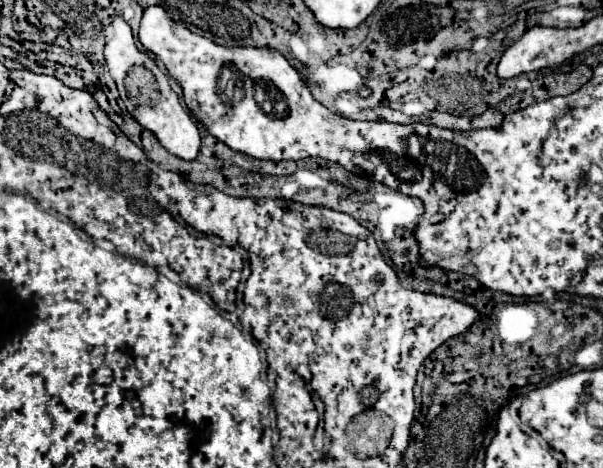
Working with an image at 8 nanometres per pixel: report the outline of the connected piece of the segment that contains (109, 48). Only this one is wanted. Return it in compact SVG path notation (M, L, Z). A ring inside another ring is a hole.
M116 16L106 30L106 46L104 58L110 70L110 76L118 84L118 92L122 102L126 104L128 112L150 132L156 134L160 144L174 156L182 160L194 160L200 150L200 134L188 112L182 108L178 94L170 88L166 74L156 66L156 62L146 54L140 52L130 26Z

